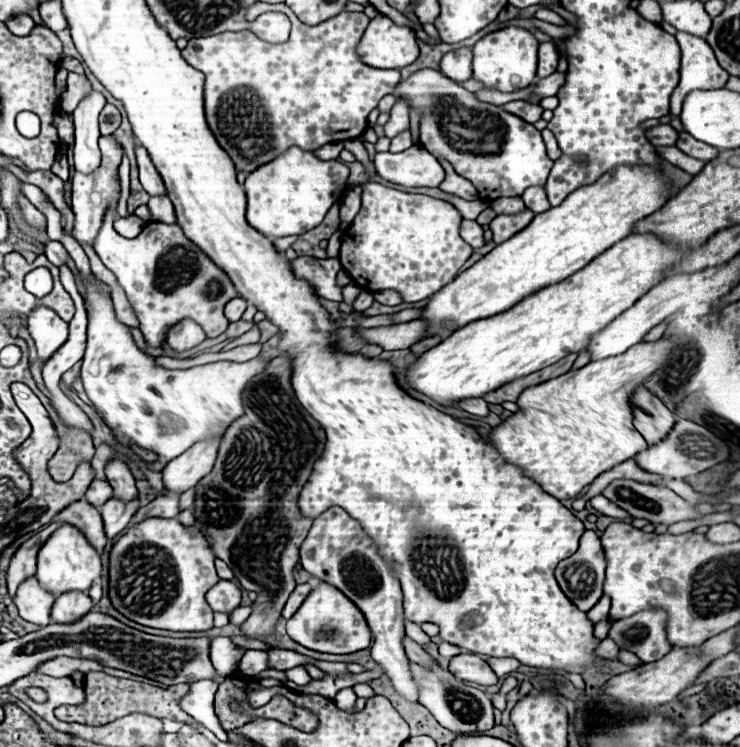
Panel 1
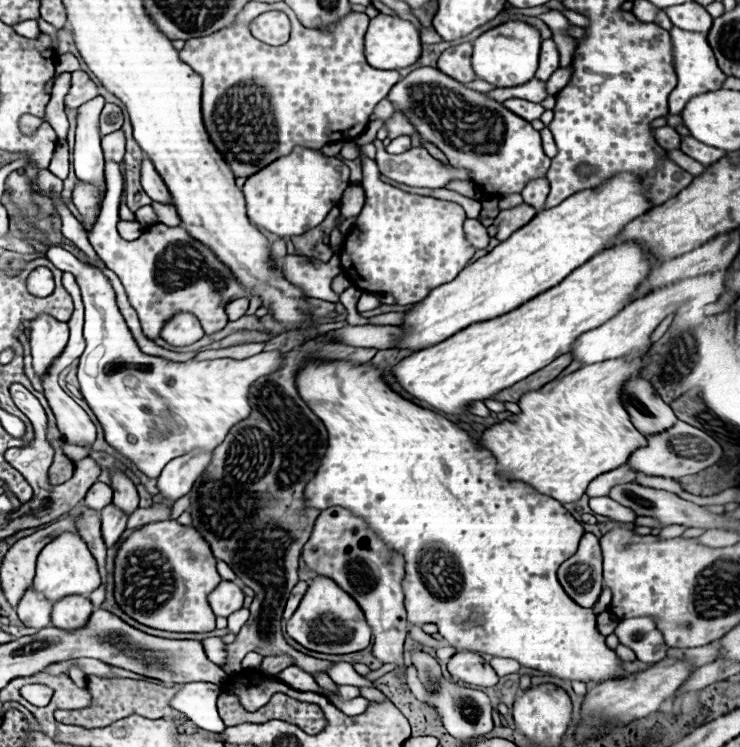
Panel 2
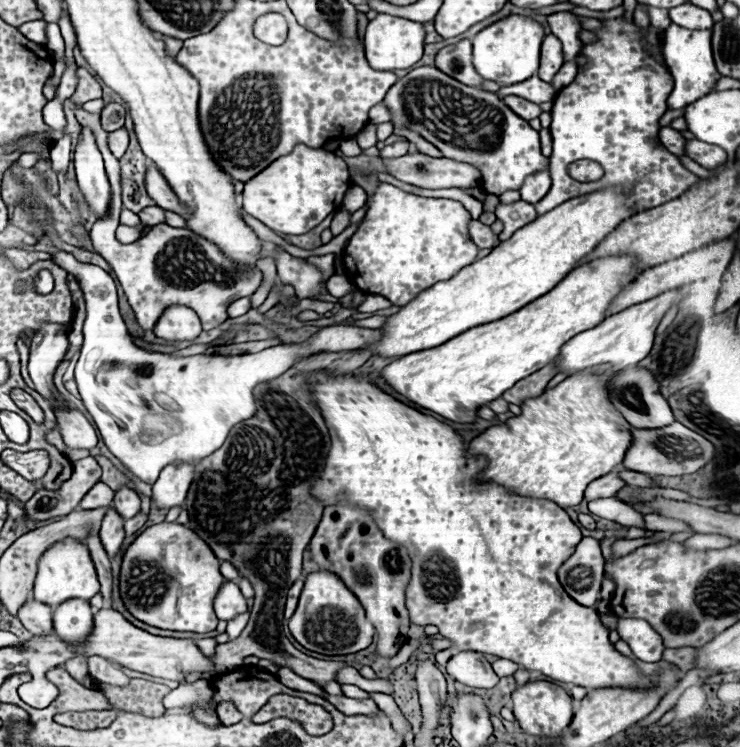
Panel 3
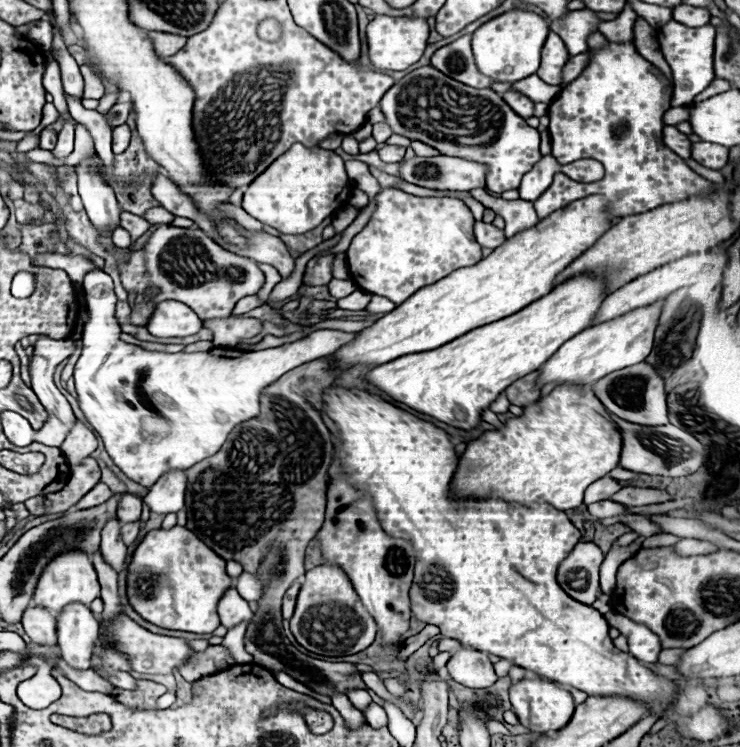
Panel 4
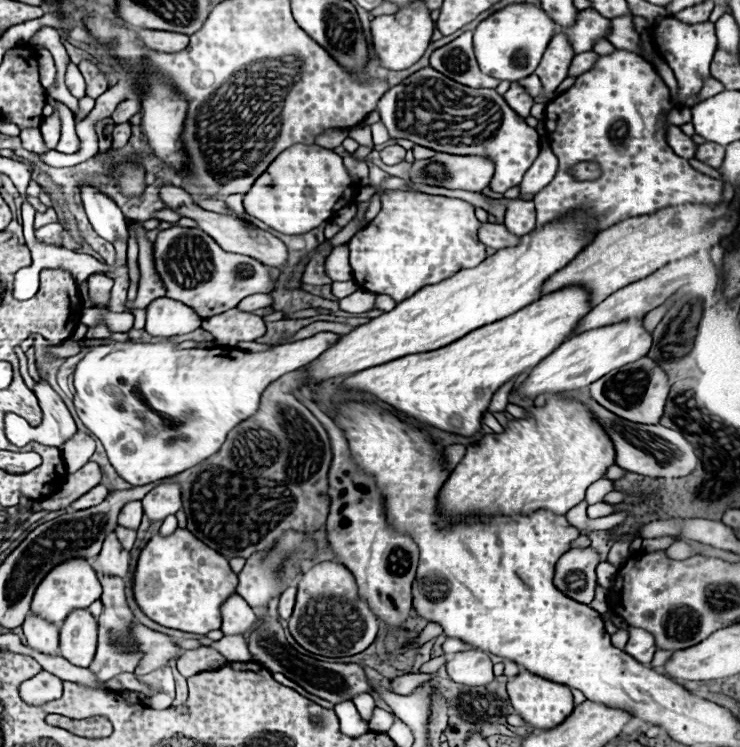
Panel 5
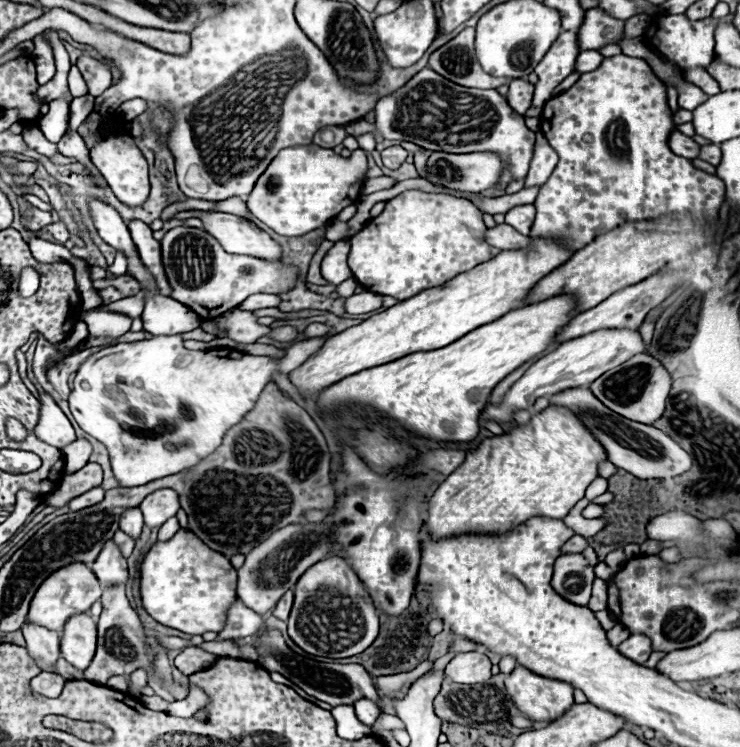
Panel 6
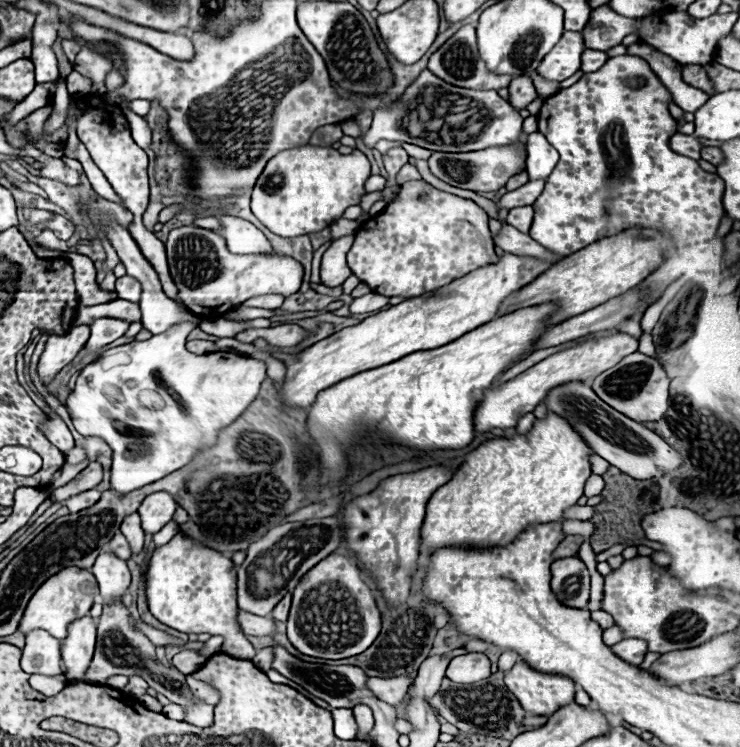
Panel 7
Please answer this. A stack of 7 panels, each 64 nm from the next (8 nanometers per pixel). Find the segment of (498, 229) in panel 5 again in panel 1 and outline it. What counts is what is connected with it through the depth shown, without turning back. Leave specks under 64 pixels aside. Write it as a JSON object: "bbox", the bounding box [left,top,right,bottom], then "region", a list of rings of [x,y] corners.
{"bbox":[460,220,486,248],"region":[[[462,220],[460,234],[472,248],[482,248],[486,244],[484,242],[484,228],[476,220]]]}

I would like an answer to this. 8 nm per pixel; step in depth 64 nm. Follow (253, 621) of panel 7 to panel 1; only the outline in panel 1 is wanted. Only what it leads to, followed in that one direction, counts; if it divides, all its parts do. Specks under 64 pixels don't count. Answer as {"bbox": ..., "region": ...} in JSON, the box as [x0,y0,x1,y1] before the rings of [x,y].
{"bbox":[206,580,242,614],"region":[[[220,580],[216,586],[212,586],[206,594],[208,604],[212,606],[214,612],[222,612],[222,614],[230,614],[232,610],[236,610],[240,606],[242,600],[242,592],[240,588],[230,582],[230,580]]]}

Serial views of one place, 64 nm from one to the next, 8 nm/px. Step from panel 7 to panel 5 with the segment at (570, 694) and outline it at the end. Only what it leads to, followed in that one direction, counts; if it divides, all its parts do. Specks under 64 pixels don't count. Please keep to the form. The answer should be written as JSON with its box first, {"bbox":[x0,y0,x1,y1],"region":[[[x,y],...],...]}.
{"bbox":[506,668,574,730],"region":[[[520,668],[518,676],[510,678],[506,688],[508,688],[508,696],[510,696],[510,702],[516,708],[516,712],[530,726],[534,726],[538,730],[548,730],[548,728],[558,726],[574,710],[570,688],[564,688],[564,684],[552,684],[550,680],[544,680],[540,676],[532,676],[526,668]]]}

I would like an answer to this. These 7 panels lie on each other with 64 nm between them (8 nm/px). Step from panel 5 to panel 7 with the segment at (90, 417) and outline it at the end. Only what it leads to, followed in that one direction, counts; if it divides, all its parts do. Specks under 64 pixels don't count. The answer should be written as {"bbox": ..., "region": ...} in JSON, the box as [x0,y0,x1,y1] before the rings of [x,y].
{"bbox":[68,318,266,496],"region":[[[194,318],[192,322],[180,322],[176,326],[172,326],[166,334],[156,334],[152,336],[150,340],[144,340],[144,342],[130,342],[130,344],[124,344],[124,346],[116,346],[116,348],[110,348],[106,352],[100,354],[98,360],[86,364],[80,374],[78,374],[78,380],[76,380],[76,386],[68,398],[68,408],[74,416],[74,428],[84,434],[84,436],[100,436],[110,448],[112,448],[112,470],[110,470],[110,490],[114,490],[118,496],[126,496],[128,492],[132,490],[138,490],[146,484],[152,484],[172,472],[176,472],[178,468],[186,466],[196,452],[200,452],[200,448],[206,448],[206,446],[212,446],[216,442],[216,434],[220,428],[232,424],[250,404],[252,400],[258,396],[258,390],[260,390],[260,384],[262,380],[266,378],[266,364],[260,362],[260,360],[254,360],[254,358],[248,358],[248,356],[238,356],[234,352],[212,352],[212,354],[204,354],[204,356],[198,356],[198,354],[192,354],[184,348],[186,344],[186,336],[196,328],[200,326],[200,322],[204,322],[204,318]]]}

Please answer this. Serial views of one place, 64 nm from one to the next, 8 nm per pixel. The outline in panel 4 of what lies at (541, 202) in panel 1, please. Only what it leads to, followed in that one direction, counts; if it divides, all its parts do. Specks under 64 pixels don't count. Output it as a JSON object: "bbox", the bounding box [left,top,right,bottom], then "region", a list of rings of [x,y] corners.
{"bbox":[518,154,562,202],"region":[[[546,154],[540,158],[540,162],[534,164],[534,168],[524,174],[522,178],[522,184],[518,188],[520,192],[520,198],[522,200],[528,200],[528,202],[534,202],[550,184],[552,184],[552,178],[554,174],[560,170],[562,166],[556,164],[556,158],[552,154]]]}

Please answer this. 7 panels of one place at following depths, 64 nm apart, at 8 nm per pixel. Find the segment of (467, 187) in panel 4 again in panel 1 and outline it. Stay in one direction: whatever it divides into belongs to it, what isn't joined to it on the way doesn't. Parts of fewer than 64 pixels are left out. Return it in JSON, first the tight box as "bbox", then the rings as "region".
{"bbox":[374,146,446,188],"region":[[[420,146],[398,154],[378,152],[374,156],[374,166],[384,180],[408,188],[438,188],[446,178],[440,162]]]}

